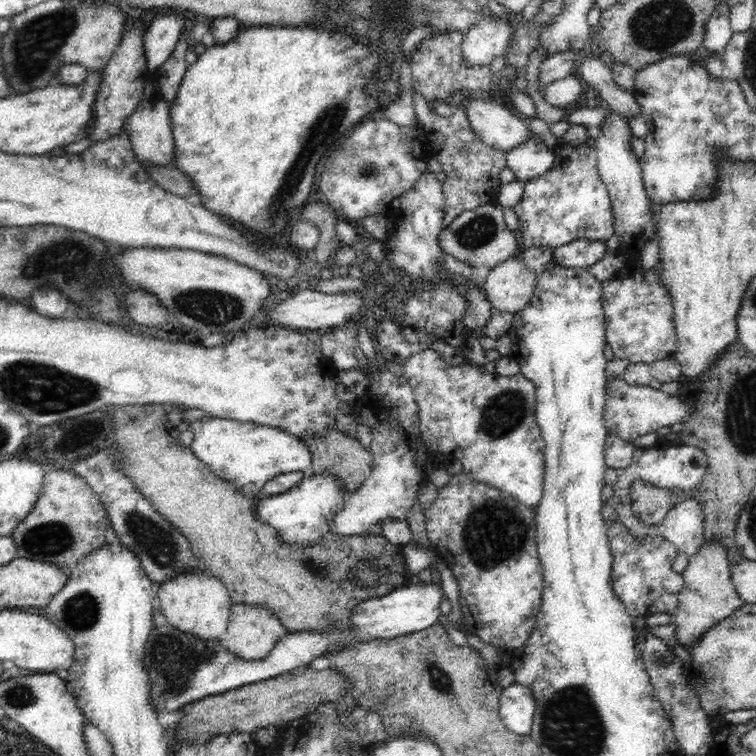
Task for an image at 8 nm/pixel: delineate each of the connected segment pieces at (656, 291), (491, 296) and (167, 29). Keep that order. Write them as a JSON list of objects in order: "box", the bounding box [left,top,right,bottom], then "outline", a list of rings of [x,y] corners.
[{"box":[601,267,678,364],"outline":[[[654,267],[622,276],[612,276],[601,284],[604,318],[606,319],[606,340],[616,357],[631,363],[650,364],[670,356],[677,348],[678,335],[674,324],[672,298],[669,289],[663,286],[660,277],[654,272]]]},{"box":[485,255,536,314],"outline":[[[517,255],[489,270],[485,292],[492,308],[514,314],[534,298],[536,284],[536,273]]]},{"box":[144,13,185,72],"outline":[[[176,13],[158,15],[149,24],[144,34],[144,53],[148,72],[154,72],[172,56],[185,25],[184,16]]]}]

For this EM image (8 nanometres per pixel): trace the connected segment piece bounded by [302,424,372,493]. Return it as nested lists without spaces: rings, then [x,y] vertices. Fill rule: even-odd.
[[[336,424],[329,430],[330,432],[326,436],[302,438],[312,453],[312,462],[307,468],[305,476],[330,473],[342,479],[342,487],[346,489],[346,493],[354,492],[372,470],[372,453],[369,449],[364,448],[356,437],[338,432]]]

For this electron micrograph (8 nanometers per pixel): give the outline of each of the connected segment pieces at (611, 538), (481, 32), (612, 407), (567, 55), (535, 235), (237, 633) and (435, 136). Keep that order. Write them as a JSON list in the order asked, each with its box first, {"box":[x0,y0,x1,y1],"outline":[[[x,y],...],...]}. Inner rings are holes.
[{"box":[602,502,683,618],"outline":[[[610,502],[602,506],[602,514],[606,521],[606,534],[612,555],[614,555],[612,575],[612,590],[632,618],[637,616],[649,617],[658,612],[668,612],[675,616],[678,602],[678,592],[683,585],[681,573],[674,572],[672,564],[676,558],[676,549],[670,541],[658,536],[636,537],[626,529],[626,525],[618,519],[616,511]]]},{"box":[462,16,513,65],"outline":[[[484,16],[463,34],[462,59],[466,65],[485,65],[505,54],[513,34],[508,16]]]},{"box":[604,377,694,442],"outline":[[[621,377],[606,382],[606,398],[604,409],[604,422],[609,434],[614,434],[626,442],[634,442],[637,438],[650,433],[656,433],[663,427],[672,427],[676,422],[688,420],[694,405],[684,402],[678,397],[648,386],[630,386]]]},{"box":[539,50,583,97],"outline":[[[569,50],[558,54],[547,55],[541,62],[539,80],[540,91],[543,97],[543,90],[549,82],[574,74],[576,64],[581,60],[583,53]]]},{"box":[513,142,615,248],"outline":[[[561,142],[552,150],[555,153],[552,169],[547,174],[524,183],[522,201],[513,208],[520,219],[519,229],[522,234],[523,248],[528,248],[530,245],[559,247],[580,239],[608,240],[615,234],[614,214],[606,184],[601,180],[598,171],[596,148],[590,148],[584,144],[572,147],[566,142]]]},{"box":[221,603,286,660],"outline":[[[231,603],[228,630],[226,630],[221,644],[239,658],[262,660],[262,658],[268,656],[268,652],[274,648],[274,644],[284,638],[284,632],[286,631],[280,617],[274,615],[274,611],[266,607],[266,605]]]},{"box":[413,93,507,229],"outline":[[[420,93],[413,94],[413,107],[425,130],[426,139],[433,151],[432,155],[440,162],[447,177],[443,182],[444,229],[458,219],[462,212],[475,210],[474,208],[482,204],[496,202],[503,186],[499,180],[500,171],[507,167],[506,153],[486,145],[468,125],[468,113],[464,109],[464,103],[465,101],[454,114],[445,117],[432,110],[432,103],[424,99]]]}]

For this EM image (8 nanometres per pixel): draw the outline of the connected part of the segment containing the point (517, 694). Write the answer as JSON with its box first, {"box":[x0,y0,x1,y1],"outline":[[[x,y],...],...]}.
{"box":[499,683,536,736],"outline":[[[512,683],[505,688],[499,704],[499,718],[516,735],[528,736],[536,711],[536,699],[526,685]]]}

